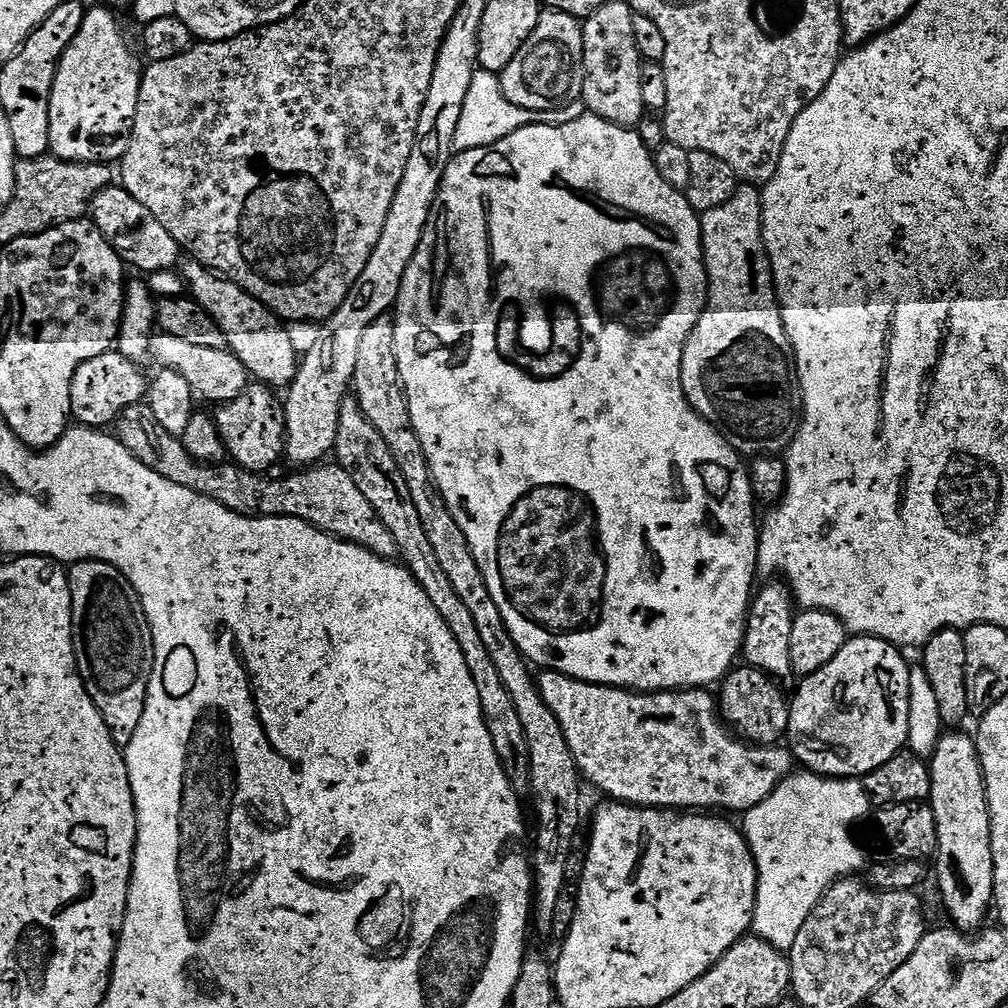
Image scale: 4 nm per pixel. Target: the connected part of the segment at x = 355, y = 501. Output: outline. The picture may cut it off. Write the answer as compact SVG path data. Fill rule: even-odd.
M146 402L130 406L116 417L114 435L129 454L138 458L142 466L150 466L154 474L162 474L162 478L169 482L178 482L178 486L186 486L186 490L194 490L226 506L226 510L234 510L234 514L293 516L339 540L348 540L359 548L368 548L376 556L392 558L397 555L390 530L382 526L378 514L374 514L374 506L366 502L366 494L354 486L354 478L350 478L350 474L346 474L346 470L342 470L335 462L324 462L297 471L297 476L284 476L281 480L267 480L270 479L267 475L251 472L232 462L215 466L200 464L190 450L186 450L181 437L170 434L170 430L158 423L158 418L154 418L154 410L150 410Z

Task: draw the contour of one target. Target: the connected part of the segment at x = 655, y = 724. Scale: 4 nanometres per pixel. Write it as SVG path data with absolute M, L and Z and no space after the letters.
M544 670L539 673L538 683L540 693L554 710L554 718L558 718L558 724L562 726L562 734L566 734L566 742L570 746L570 754L574 754L576 766L580 770L581 777L588 780L600 792L605 792L607 799L612 802L631 804L637 808L667 808L669 810L720 810L725 808L728 812L743 814L749 812L758 802L770 798L770 794L783 782L786 777L793 775L794 761L791 752L784 746L761 746L749 744L737 738L730 731L727 724L720 719L718 700L711 691L703 688L686 688L674 692L633 692L627 688L609 688L606 684L587 684L585 680L574 680L571 676L564 676L560 672Z

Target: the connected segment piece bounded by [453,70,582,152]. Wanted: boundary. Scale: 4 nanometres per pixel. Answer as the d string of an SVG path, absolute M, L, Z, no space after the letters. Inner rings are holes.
M477 70L474 82L470 82L470 90L462 107L462 116L458 119L458 128L454 133L453 146L456 152L465 152L475 148L490 148L502 138L514 134L514 130L525 128L527 124L565 124L577 120L582 115L579 103L569 104L566 108L557 108L554 112L531 112L522 110L522 106L514 106L502 94L500 77L494 72Z

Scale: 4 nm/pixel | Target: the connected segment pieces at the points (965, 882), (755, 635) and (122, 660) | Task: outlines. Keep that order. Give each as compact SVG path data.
M952 730L949 731L947 734L941 736L940 741L938 742L938 746L936 747L936 753L932 755L932 759L930 761L930 767L932 769L932 794L930 797L930 803L932 805L932 809L934 810L934 822L938 826L938 846L936 847L934 865L936 864L936 884L938 887L940 887L940 900L942 903L944 903L944 908L946 911L948 911L949 918L953 920L949 921L951 921L951 923L955 925L955 927L959 929L959 931L965 934L976 934L985 927L984 919L987 918L988 912L990 916L990 909L993 907L994 904L994 854L992 853L992 847L990 846L990 810L988 809L988 799L986 798L986 790L984 789L984 775L982 774L982 770L980 769L980 759L978 758L978 754L976 753L976 741L971 735L963 736L962 733L963 731L960 730Z
M770 582L766 588L753 595L751 605L748 609L748 623L744 625L744 647L742 649L742 660L747 667L757 668L772 677L777 684L787 685L787 680L793 679L792 663L790 662L790 634L794 630L797 609L794 607L792 589L784 582Z
M80 560L67 569L72 599L72 641L82 682L122 750L138 731L156 657L150 622L130 582L101 560Z

